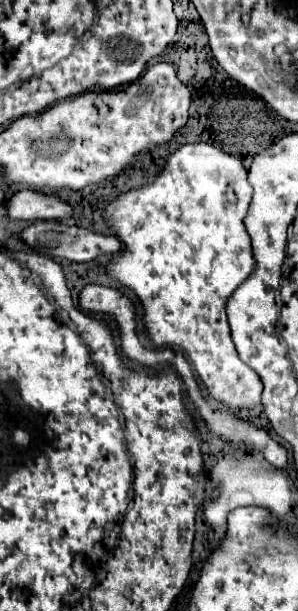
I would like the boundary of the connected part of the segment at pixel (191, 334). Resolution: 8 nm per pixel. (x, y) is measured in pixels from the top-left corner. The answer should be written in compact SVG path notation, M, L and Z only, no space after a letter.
M194 143L182 145L176 153L172 153L154 183L120 195L106 207L104 213L106 223L110 223L124 243L124 251L108 263L108 271L116 281L134 289L140 297L150 339L156 347L168 345L172 349L182 349L208 391L228 409L254 407L260 403L262 395L260 377L238 359L224 311L230 293L254 269L250 237L244 229L250 199L252 185L248 183L242 161L212 145Z

